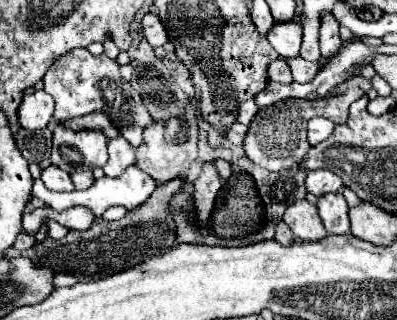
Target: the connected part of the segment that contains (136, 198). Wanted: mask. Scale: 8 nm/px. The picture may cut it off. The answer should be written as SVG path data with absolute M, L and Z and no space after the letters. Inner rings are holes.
M130 166L120 178L108 178L108 176L104 176L100 180L96 180L88 190L82 190L82 192L80 190L72 190L72 192L52 192L52 190L48 190L44 186L42 180L34 180L32 196L38 198L38 200L42 200L46 206L50 206L56 212L68 210L68 208L78 206L78 204L80 206L88 206L94 212L94 216L98 218L98 216L102 216L112 206L124 206L126 210L134 210L138 204L144 204L150 198L150 194L154 192L154 188L156 188L156 184L154 184L154 180L150 180L150 176L146 176L136 166Z

